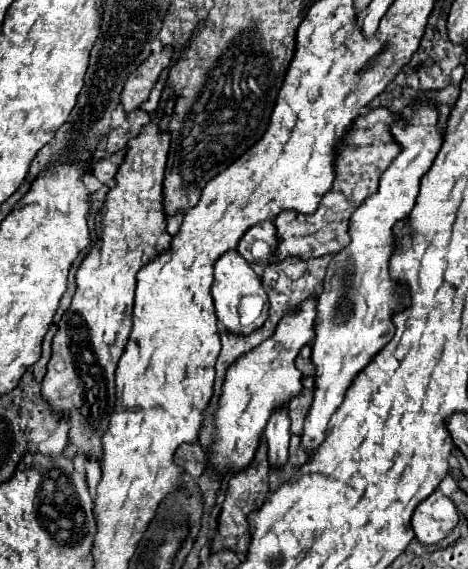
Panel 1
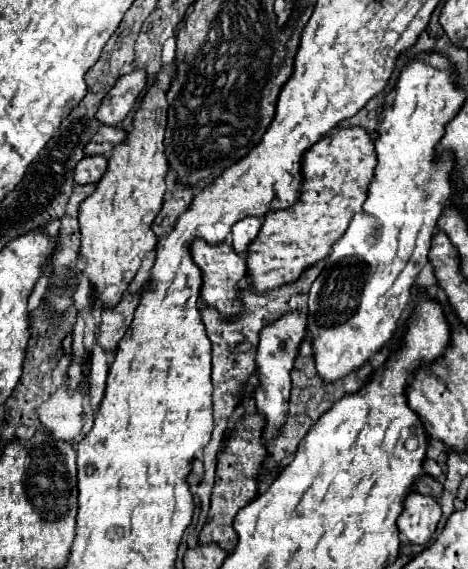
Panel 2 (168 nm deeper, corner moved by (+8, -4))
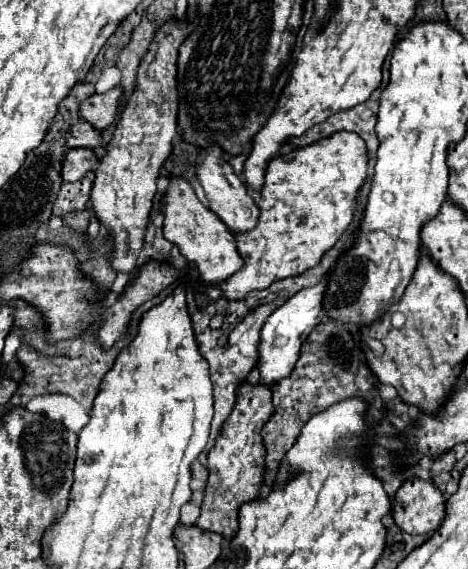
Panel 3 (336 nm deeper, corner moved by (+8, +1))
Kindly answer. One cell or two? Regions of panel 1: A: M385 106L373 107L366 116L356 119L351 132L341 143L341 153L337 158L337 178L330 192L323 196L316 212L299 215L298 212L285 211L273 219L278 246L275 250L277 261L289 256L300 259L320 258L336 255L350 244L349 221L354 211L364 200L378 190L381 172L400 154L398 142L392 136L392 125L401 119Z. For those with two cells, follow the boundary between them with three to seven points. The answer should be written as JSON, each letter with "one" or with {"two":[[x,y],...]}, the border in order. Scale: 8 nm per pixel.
{"A":"one"}

